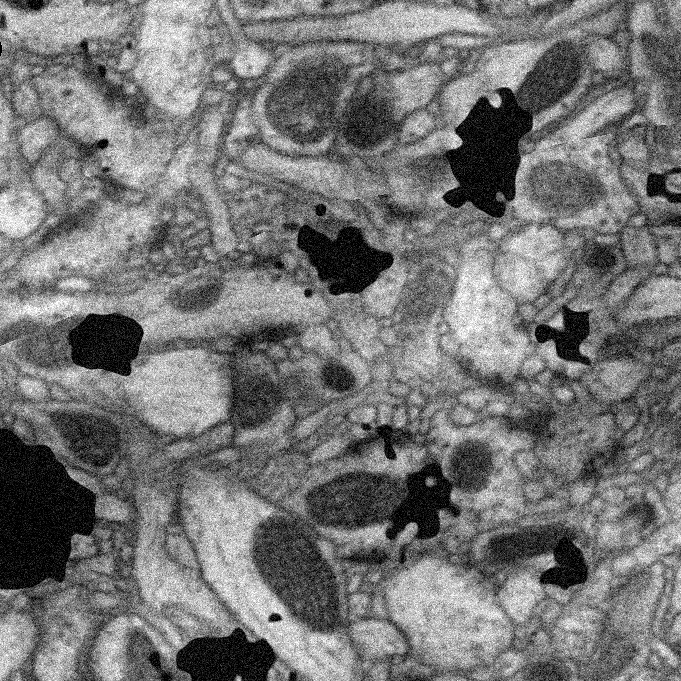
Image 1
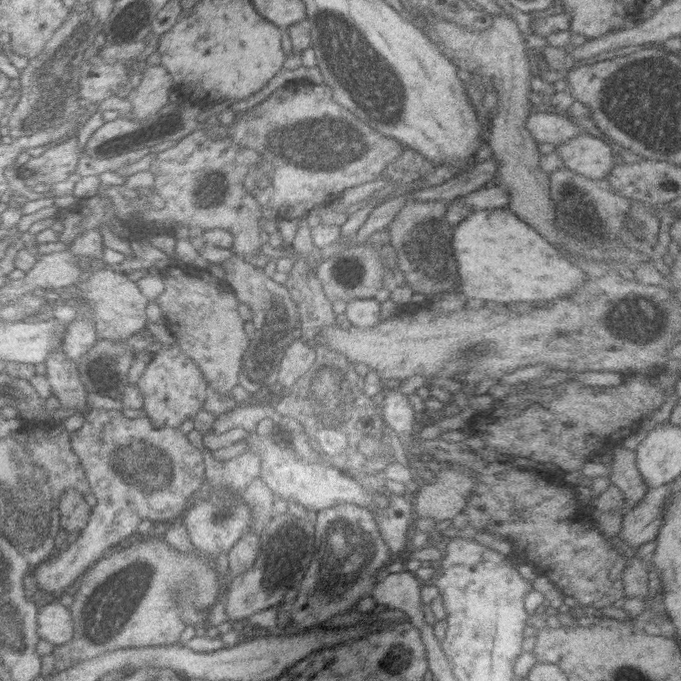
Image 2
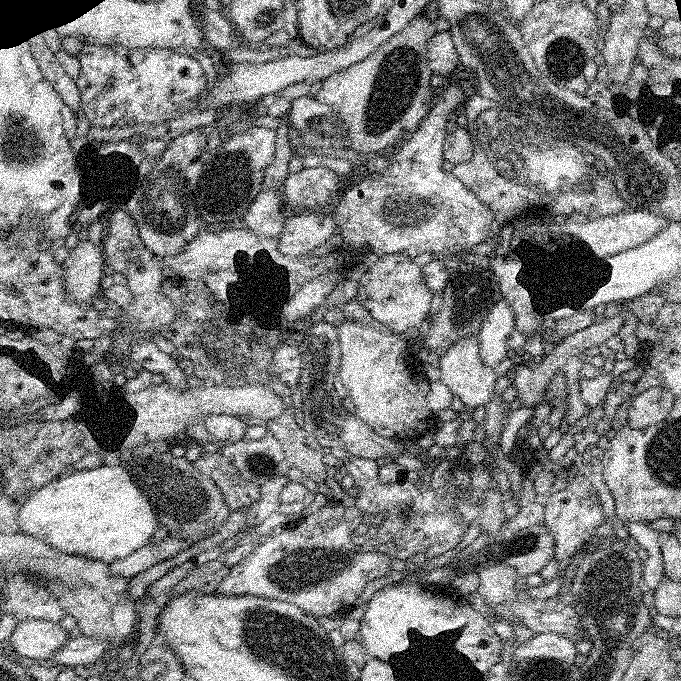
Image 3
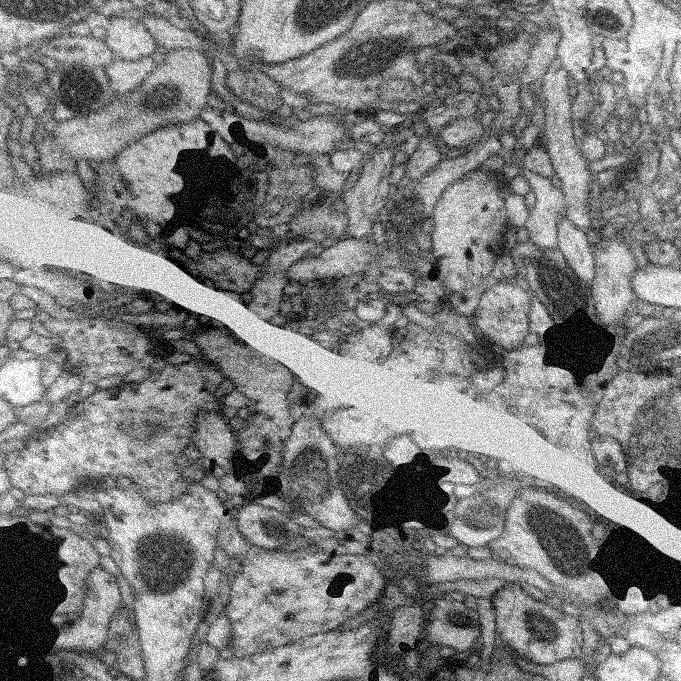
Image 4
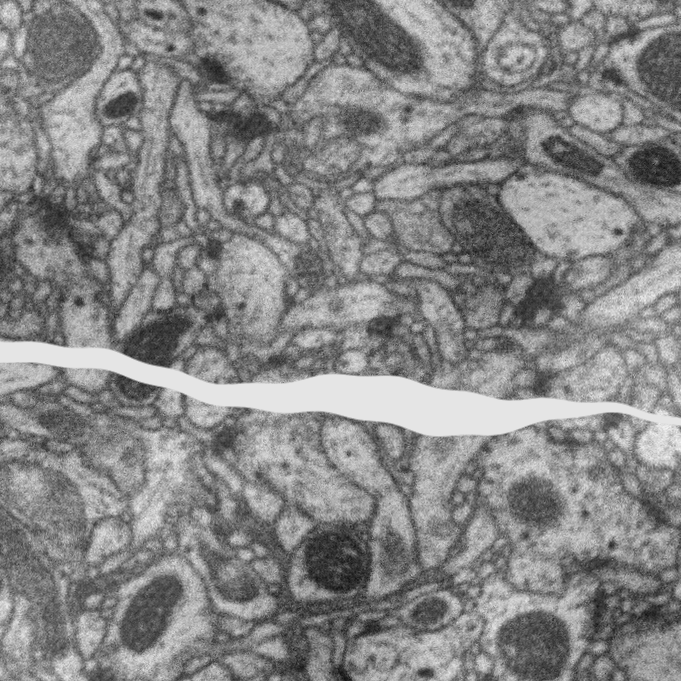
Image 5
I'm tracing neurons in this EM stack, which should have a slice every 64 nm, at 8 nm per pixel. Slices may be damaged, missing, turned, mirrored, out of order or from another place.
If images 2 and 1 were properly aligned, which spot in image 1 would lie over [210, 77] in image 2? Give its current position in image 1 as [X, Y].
[462, 585]

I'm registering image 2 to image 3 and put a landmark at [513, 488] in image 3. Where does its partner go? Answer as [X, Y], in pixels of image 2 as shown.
[97, 194]

